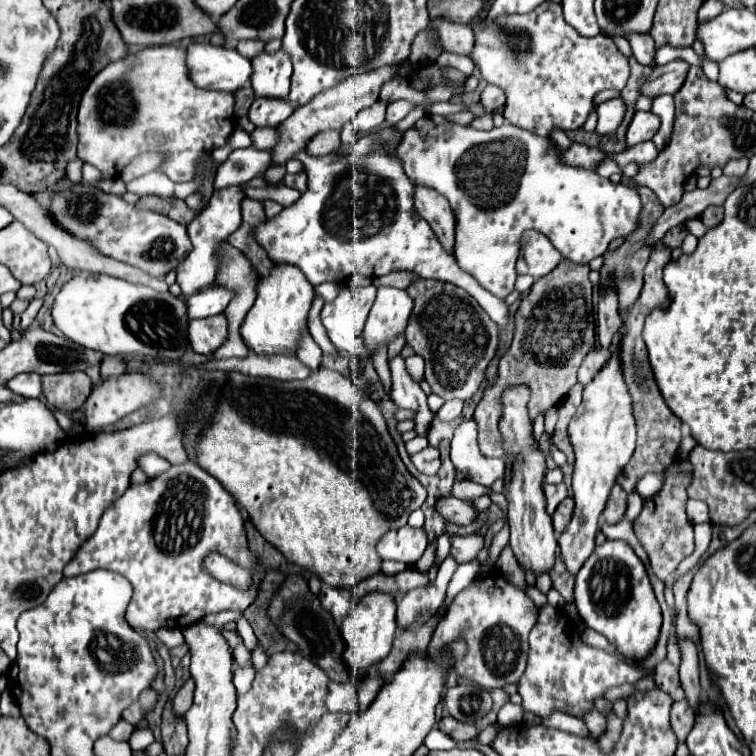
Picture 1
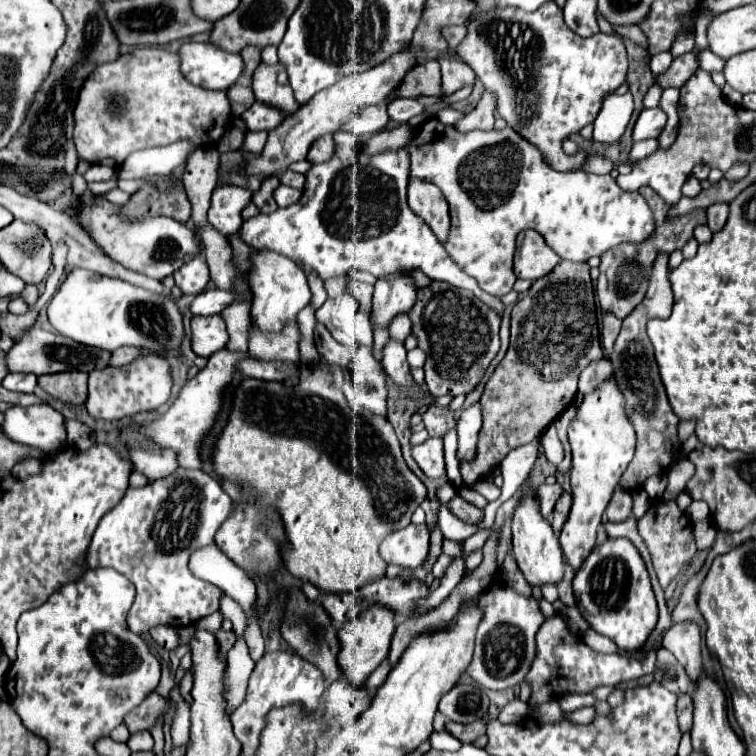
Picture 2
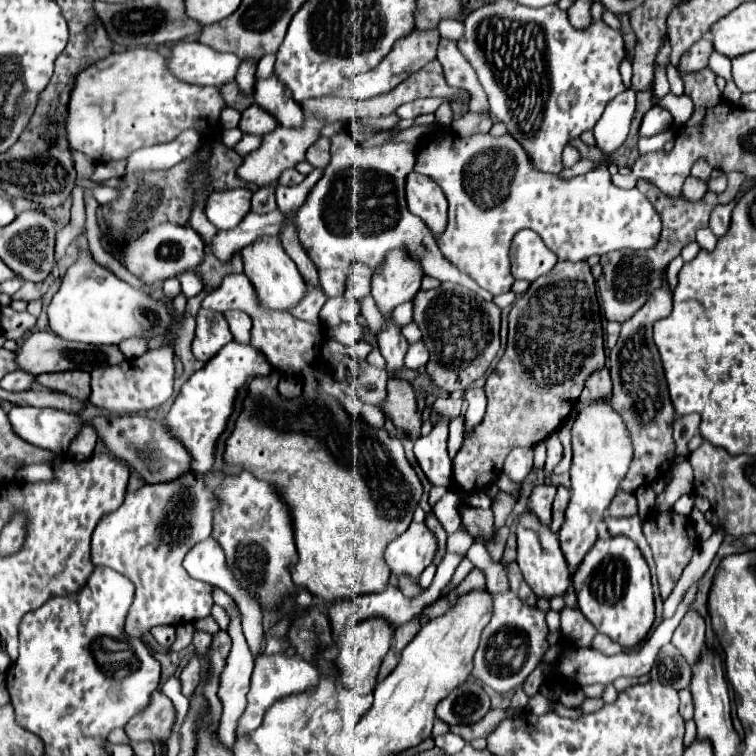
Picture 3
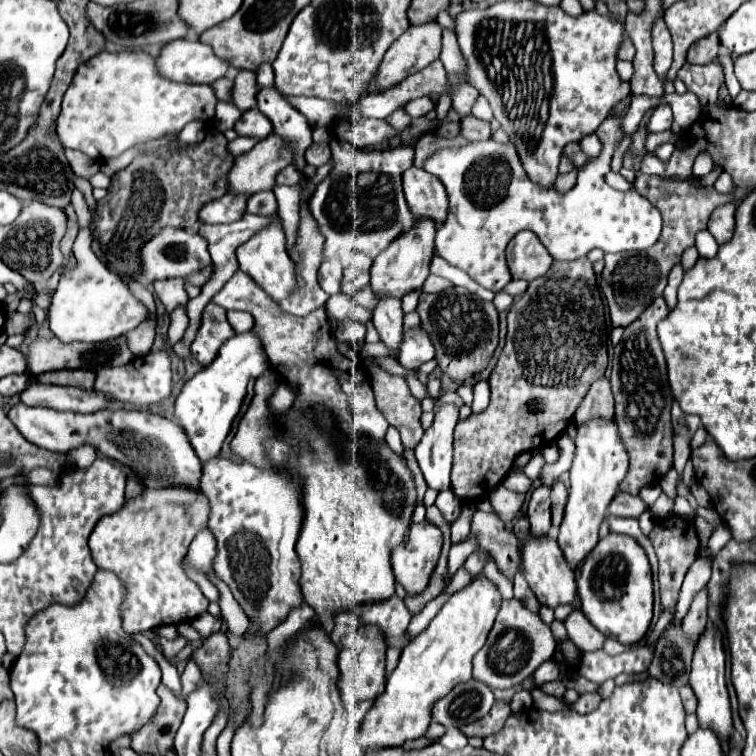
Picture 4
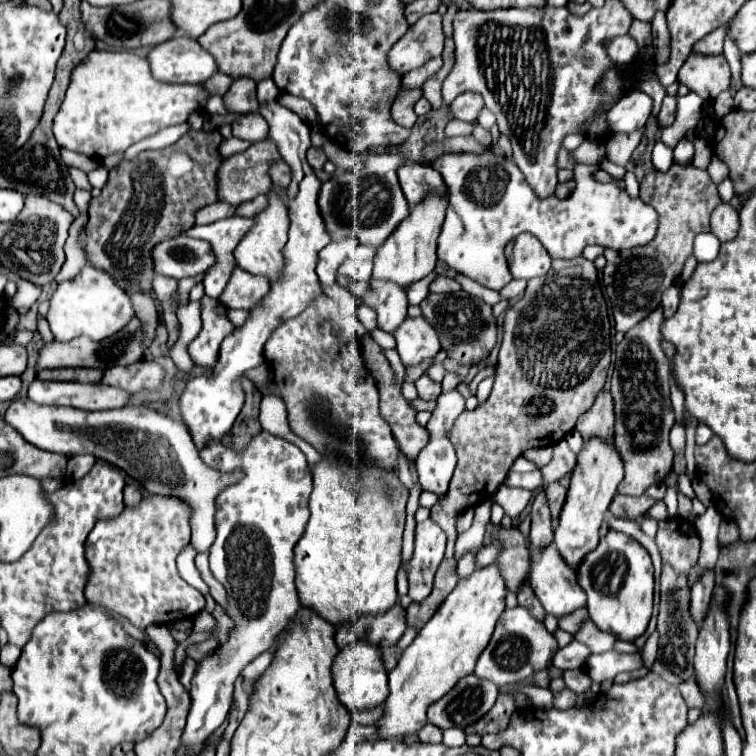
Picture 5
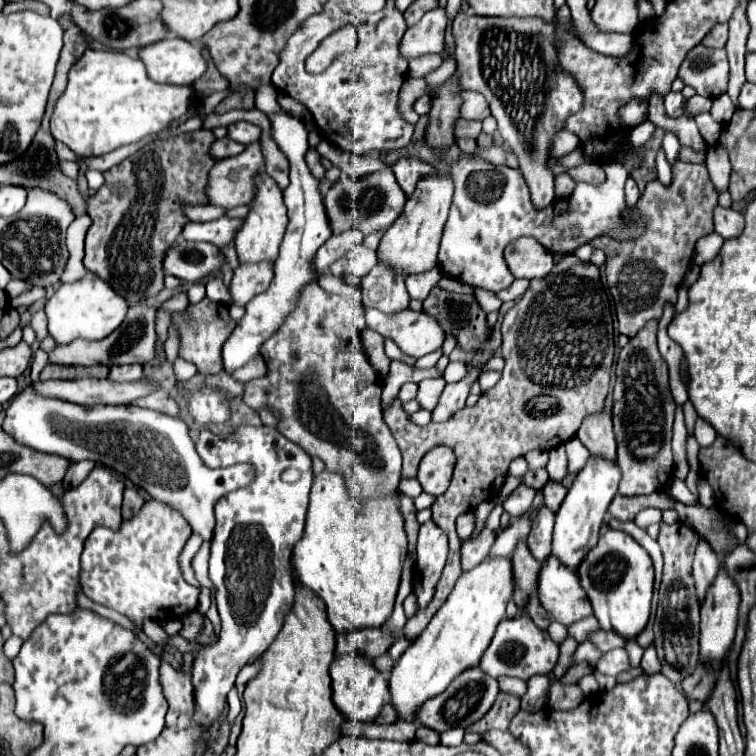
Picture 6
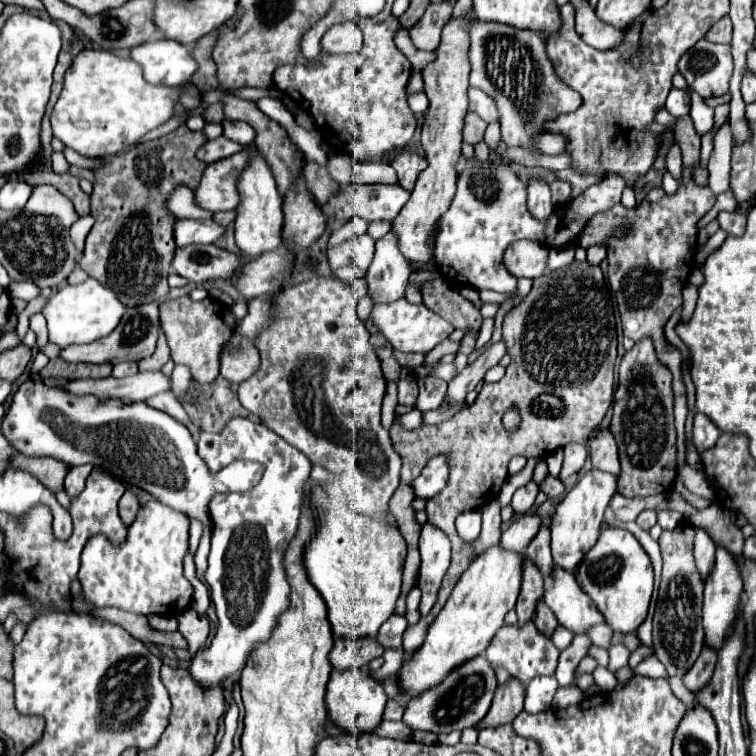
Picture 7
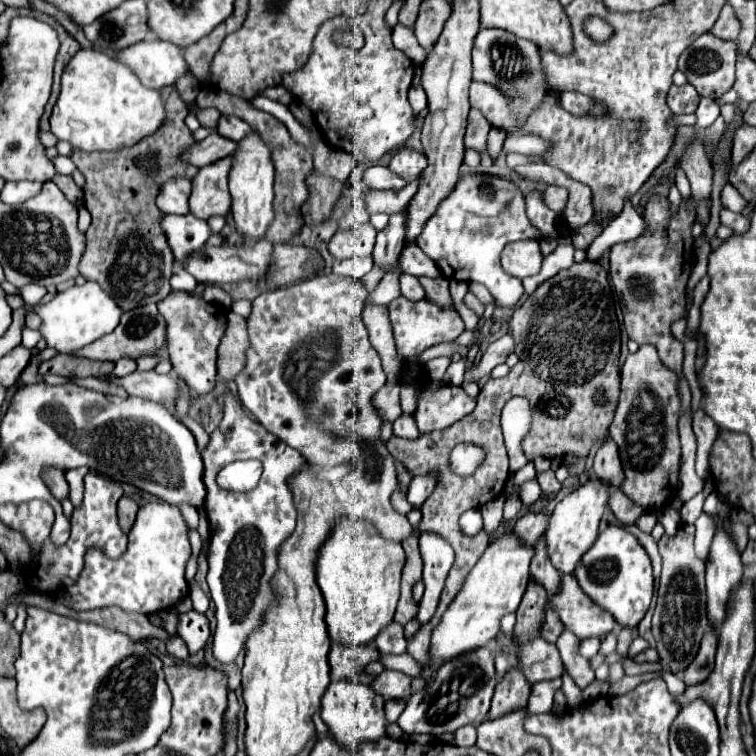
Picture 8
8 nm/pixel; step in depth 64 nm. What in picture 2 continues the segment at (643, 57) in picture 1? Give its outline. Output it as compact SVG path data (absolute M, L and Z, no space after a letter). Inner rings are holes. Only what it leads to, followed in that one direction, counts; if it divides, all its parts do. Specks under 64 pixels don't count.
M612 26L614 31L620 34L620 36L624 36L624 38L628 38L630 42L634 42L636 46L640 46L640 48L644 48L644 50L648 50L648 38L646 38L646 34L640 30L638 26Z

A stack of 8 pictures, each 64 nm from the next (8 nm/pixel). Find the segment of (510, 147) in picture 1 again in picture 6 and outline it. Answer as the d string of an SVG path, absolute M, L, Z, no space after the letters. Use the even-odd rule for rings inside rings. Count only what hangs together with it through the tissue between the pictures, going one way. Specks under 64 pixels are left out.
M460 156L458 160L450 162L446 172L454 182L454 198L442 232L438 266L456 280L492 292L508 288L514 280L504 260L504 248L516 238L532 236L540 240L540 244L546 246L554 256L568 256L574 254L582 244L602 236L622 244L636 240L646 232L646 216L624 214L630 210L624 200L624 182L628 172L608 172L606 182L600 186L578 182L574 192L568 196L568 202L554 200L544 210L534 208L520 170L494 166L492 162L474 156Z

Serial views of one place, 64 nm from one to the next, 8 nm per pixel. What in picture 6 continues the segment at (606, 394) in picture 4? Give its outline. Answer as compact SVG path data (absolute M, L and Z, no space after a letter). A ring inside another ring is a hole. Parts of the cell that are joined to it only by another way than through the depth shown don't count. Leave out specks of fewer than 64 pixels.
M606 408L584 418L584 422L578 430L578 438L592 454L602 454L602 456L608 456L610 460L616 458L612 414Z

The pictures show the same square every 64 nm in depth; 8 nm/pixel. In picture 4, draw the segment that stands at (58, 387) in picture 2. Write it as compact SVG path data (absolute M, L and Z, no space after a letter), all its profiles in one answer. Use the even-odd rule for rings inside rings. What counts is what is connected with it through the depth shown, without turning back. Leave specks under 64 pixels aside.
M58 370L58 372L44 372L36 376L40 384L56 384L56 386L74 386L82 390L92 390L94 372L90 370Z

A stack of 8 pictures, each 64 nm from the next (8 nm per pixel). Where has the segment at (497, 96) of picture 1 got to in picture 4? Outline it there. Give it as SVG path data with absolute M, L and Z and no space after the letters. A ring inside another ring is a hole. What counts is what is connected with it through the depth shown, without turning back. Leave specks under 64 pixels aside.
M466 116L460 120L460 136L466 140L488 140L490 138L490 122L478 120L474 116Z

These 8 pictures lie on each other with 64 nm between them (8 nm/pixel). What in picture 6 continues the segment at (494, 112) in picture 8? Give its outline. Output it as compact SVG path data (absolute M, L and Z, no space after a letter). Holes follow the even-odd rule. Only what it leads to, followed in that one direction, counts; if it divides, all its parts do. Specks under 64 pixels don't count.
M464 92L462 94L462 106L460 106L460 118L464 120L482 120L490 114L488 102L480 92Z

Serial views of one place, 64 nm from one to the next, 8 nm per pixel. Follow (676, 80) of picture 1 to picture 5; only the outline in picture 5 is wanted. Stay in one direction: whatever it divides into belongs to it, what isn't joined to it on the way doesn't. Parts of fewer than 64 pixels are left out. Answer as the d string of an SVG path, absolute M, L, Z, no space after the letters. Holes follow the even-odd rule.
M718 28L714 32L710 32L708 36L704 36L702 40L698 40L692 48L694 54L700 54L700 56L716 56L722 52L722 44L724 44L724 28Z

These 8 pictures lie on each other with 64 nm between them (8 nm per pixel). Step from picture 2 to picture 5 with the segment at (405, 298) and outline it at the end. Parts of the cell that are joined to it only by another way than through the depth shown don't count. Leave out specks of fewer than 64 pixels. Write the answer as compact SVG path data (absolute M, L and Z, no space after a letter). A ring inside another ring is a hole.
M430 192L424 198L424 202L420 202L416 208L410 210L408 220L404 220L404 224L400 224L400 228L396 228L396 232L392 232L392 238L388 238L384 242L384 248L378 248L378 252L374 256L374 270L372 270L374 280L388 280L406 290L410 284L426 278L434 270L436 238L438 238L442 222L444 222L446 204L448 204L446 196Z

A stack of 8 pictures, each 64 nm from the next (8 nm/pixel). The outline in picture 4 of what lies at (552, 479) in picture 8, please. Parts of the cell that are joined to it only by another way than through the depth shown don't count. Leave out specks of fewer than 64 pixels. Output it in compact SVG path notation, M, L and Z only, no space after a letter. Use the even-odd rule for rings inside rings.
M554 482L554 486L552 486L552 528L548 532L554 538L558 536L558 526L562 522L566 500L568 500L568 488L562 482Z

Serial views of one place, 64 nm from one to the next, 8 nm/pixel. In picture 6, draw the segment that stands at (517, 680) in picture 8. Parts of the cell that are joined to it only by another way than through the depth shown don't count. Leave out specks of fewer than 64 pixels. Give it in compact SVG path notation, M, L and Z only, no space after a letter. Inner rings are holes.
M500 692L500 696L496 698L496 704L488 710L488 716L484 716L484 720L472 724L466 730L478 732L478 734L486 734L490 730L508 730L508 724L518 710L520 710L520 698Z

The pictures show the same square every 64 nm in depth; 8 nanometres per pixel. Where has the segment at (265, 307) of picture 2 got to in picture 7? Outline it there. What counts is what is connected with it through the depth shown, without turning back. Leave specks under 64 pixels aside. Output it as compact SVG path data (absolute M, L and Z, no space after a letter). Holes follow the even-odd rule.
M258 152L248 162L246 172L240 176L240 204L236 208L236 246L240 248L242 256L258 258L266 252L274 252L280 248L280 236L284 228L284 212L282 212L282 196L276 190L274 176L268 164L258 156Z

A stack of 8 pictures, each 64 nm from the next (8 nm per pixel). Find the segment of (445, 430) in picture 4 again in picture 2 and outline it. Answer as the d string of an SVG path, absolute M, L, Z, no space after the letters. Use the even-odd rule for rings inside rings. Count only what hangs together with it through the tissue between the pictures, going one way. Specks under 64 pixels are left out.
M428 438L424 444L416 446L412 458L428 478L440 478L444 474L444 446L440 438Z

